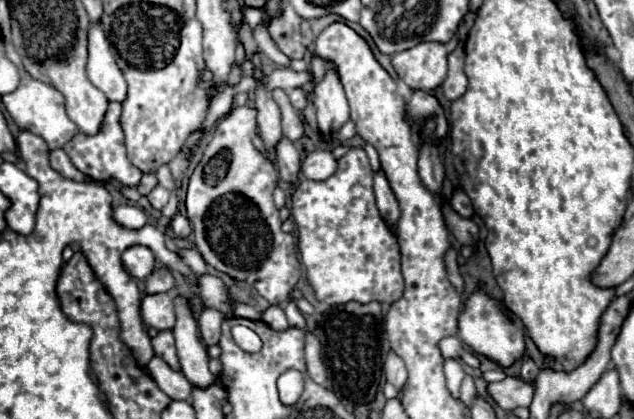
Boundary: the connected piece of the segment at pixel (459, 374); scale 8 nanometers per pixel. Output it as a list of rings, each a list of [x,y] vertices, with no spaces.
[[[447,359],[445,361],[445,377],[447,377],[447,387],[449,387],[449,393],[459,399],[459,387],[461,387],[461,381],[465,377],[463,373],[463,367],[455,361],[455,359]]]

